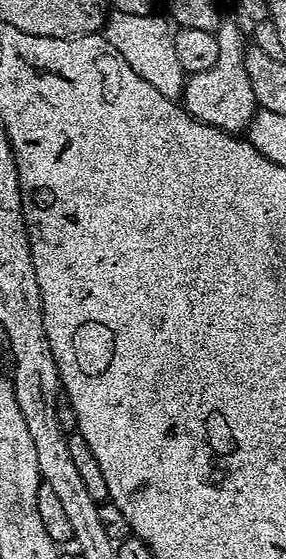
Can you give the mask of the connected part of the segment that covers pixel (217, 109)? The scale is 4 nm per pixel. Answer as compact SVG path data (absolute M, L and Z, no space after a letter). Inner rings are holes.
M220 21L218 30L214 31L219 49L217 64L205 72L197 72L188 77L183 86L181 105L197 120L227 130L230 134L239 134L246 131L255 119L257 103L253 96L253 84L249 84L249 72L245 72L244 27L238 21L230 21Z

